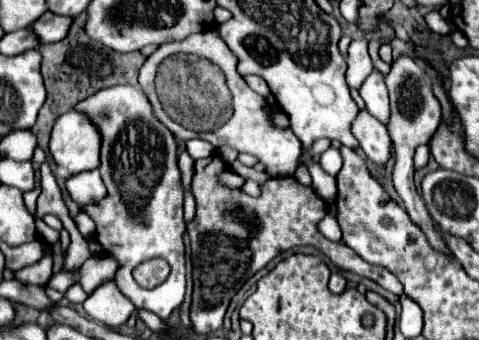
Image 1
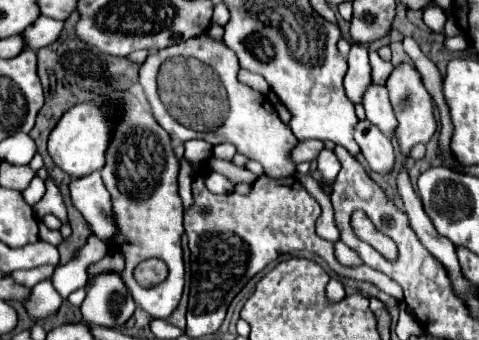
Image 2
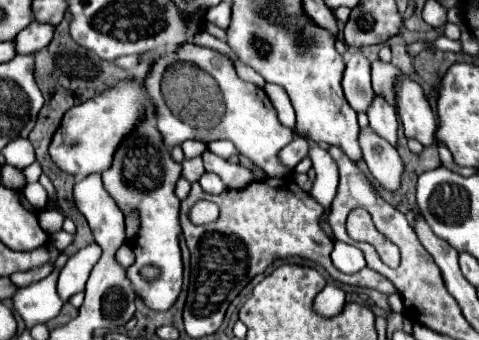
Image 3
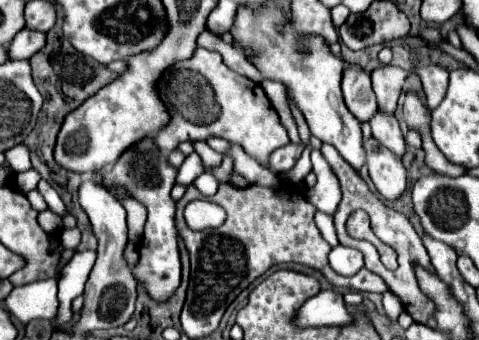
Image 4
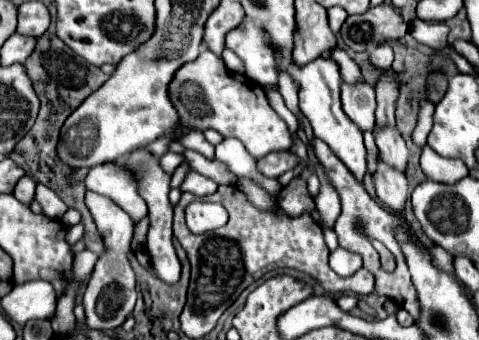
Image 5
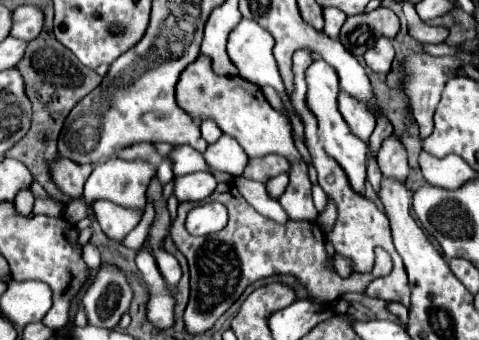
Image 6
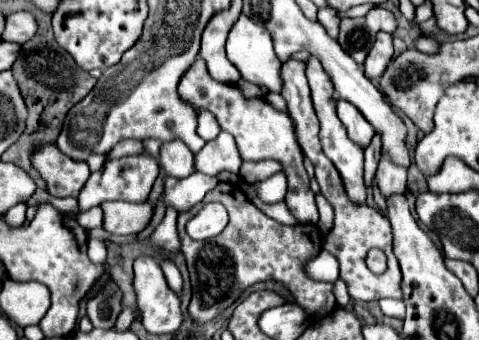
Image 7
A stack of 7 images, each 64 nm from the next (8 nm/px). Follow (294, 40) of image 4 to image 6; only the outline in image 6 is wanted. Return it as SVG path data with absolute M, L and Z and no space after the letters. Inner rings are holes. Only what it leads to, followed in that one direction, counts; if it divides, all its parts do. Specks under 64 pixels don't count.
M318 58L306 70L306 84L308 84L306 104L308 104L308 110L316 116L320 142L324 144L326 152L344 168L344 172L348 174L348 178L352 182L352 188L362 194L364 182L366 182L366 144L358 136L352 136L352 130L348 130L346 120L340 116L338 100L336 100L338 92L340 92L336 72L332 72L332 68L328 64L324 64L324 60Z

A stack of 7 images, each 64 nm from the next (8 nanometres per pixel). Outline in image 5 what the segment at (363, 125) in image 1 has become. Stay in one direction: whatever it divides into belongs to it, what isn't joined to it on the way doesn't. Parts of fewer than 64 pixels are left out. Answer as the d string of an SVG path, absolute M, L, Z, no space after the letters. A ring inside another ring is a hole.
M380 154L376 158L374 186L378 198L392 210L402 210L406 198L410 196L410 186L406 182L404 172L396 172L396 168L388 168L388 164L380 160Z

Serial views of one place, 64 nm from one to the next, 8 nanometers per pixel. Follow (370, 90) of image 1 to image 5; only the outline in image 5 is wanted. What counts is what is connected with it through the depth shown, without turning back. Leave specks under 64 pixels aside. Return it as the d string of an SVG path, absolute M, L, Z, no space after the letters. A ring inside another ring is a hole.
M376 124L374 138L376 138L376 146L380 150L382 160L404 172L406 162L408 162L408 148L406 148L406 142L404 142L402 134L398 132L398 128Z

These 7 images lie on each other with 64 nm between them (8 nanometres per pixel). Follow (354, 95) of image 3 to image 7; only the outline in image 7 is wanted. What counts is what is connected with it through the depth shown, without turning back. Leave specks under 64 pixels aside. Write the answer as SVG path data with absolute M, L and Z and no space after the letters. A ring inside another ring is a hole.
M338 100L336 108L338 108L338 116L340 116L342 124L348 130L348 136L354 142L358 142L362 148L366 148L374 136L372 124L368 124L368 120L364 120L364 116L360 116L360 112L356 112L356 106L348 104L346 100Z

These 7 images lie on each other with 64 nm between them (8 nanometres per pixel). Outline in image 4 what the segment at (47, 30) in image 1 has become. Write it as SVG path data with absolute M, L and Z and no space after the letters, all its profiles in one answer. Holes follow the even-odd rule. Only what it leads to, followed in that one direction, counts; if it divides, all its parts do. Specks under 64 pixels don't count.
M20 30L14 40L8 46L10 60L26 60L32 54L36 54L40 48L46 44L46 32L36 32L36 30Z

